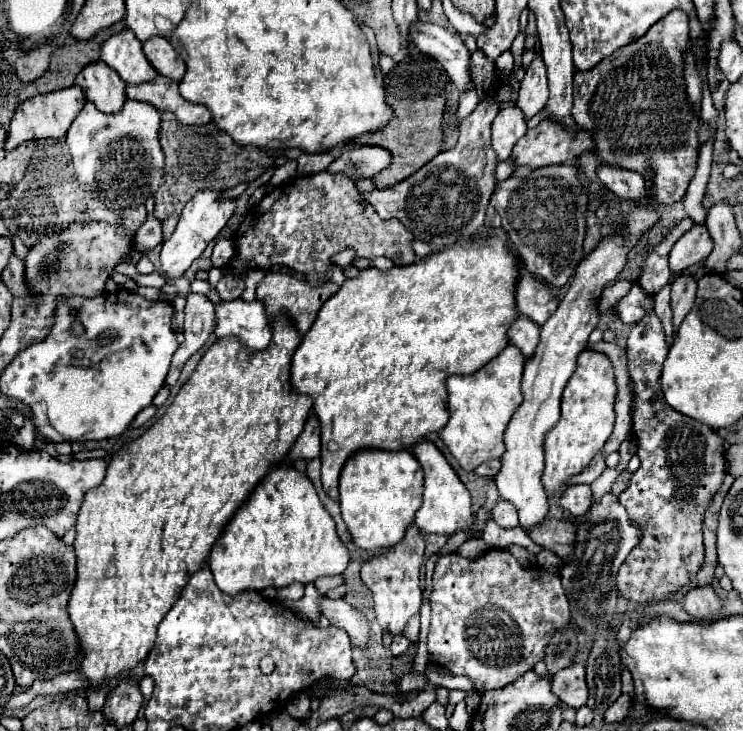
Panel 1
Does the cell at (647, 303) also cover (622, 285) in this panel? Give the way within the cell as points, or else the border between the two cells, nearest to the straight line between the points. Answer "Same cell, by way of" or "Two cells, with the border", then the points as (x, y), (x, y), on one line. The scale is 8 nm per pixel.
Two cells, with the border (608, 313), (611, 306), (615, 306), (620, 299), (623, 299), (628, 294), (628, 291), (631, 291), (632, 283)

